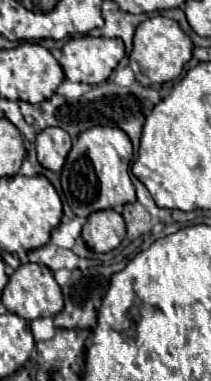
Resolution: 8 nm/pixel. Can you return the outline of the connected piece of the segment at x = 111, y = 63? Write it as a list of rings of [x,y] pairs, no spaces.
[[[79,36],[65,42],[61,48],[61,68],[71,82],[101,84],[109,80],[125,56],[121,38],[105,36]]]

